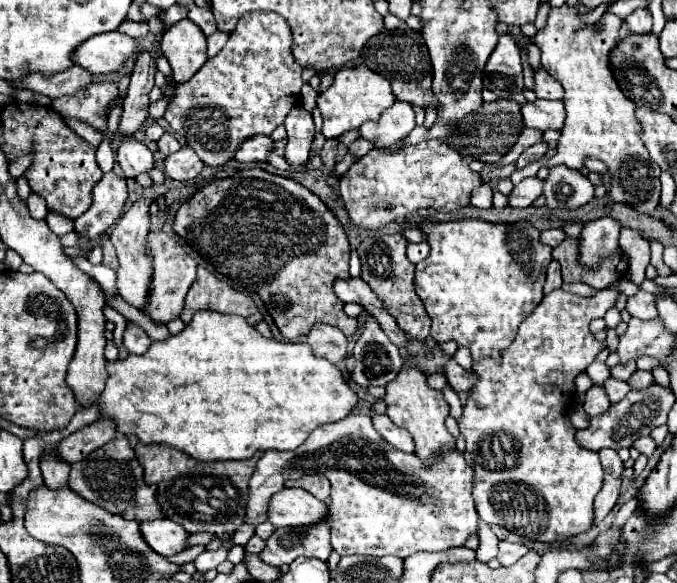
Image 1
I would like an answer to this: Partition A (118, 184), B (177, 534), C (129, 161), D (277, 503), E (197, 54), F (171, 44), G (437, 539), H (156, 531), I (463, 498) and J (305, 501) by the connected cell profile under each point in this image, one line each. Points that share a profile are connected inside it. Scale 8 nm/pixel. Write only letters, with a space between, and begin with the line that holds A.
A
B H
C
D J
E F
G I

